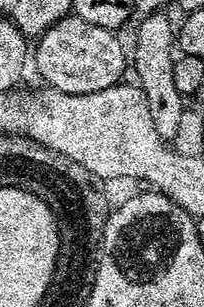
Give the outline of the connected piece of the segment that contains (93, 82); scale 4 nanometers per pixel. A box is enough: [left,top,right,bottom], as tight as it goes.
[33,16,129,94]

